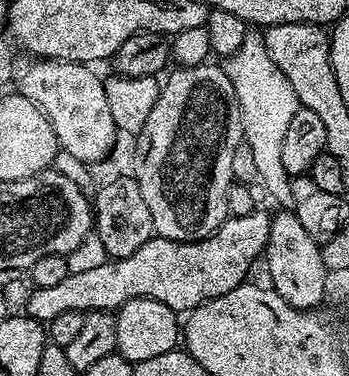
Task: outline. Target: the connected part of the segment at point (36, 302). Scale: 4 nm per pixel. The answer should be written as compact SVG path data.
M259 208L247 215L227 217L213 235L203 240L181 242L154 235L131 257L108 259L107 264L71 273L54 286L32 287L26 315L32 320L50 322L57 314L65 314L65 310L114 313L133 298L153 298L165 302L176 314L190 313L197 305L246 281L253 262L266 251L270 226L270 213Z

